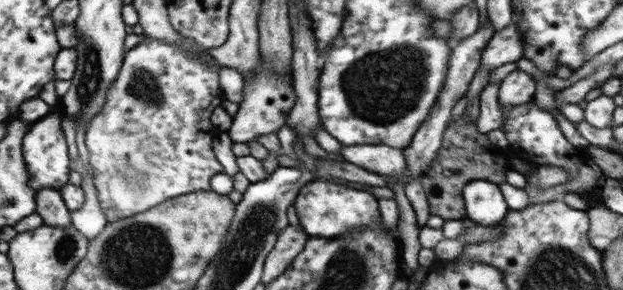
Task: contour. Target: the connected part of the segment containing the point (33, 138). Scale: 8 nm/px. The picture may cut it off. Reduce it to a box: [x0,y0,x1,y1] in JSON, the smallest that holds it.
[25,112,69,193]

